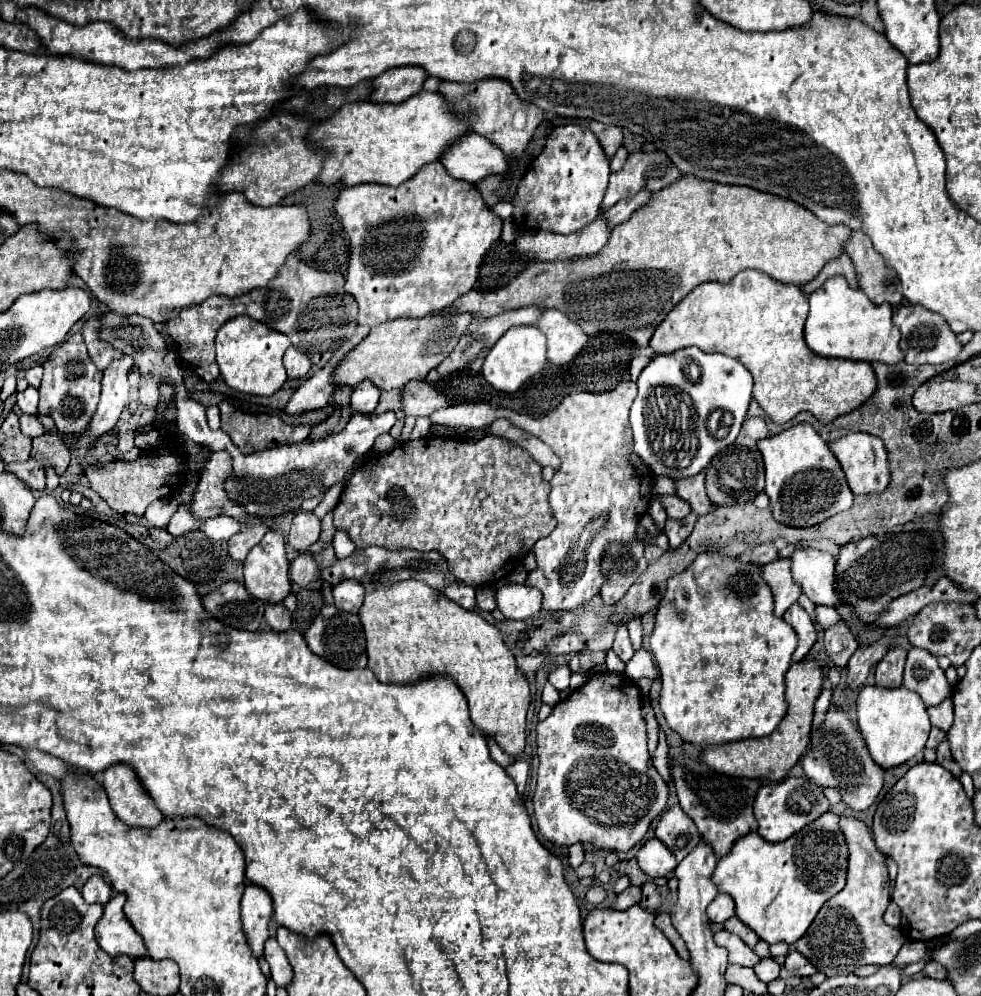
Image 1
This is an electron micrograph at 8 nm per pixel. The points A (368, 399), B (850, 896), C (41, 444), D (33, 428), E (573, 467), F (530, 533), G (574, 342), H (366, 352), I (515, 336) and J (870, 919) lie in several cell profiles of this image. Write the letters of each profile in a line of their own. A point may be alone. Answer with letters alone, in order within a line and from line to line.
A
B J
C
D
E
F
G
H
I

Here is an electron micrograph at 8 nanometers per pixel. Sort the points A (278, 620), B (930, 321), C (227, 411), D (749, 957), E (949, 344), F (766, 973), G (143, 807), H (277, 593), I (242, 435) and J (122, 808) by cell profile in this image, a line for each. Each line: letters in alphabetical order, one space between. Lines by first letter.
A
B E
C I
D
F
G J
H

